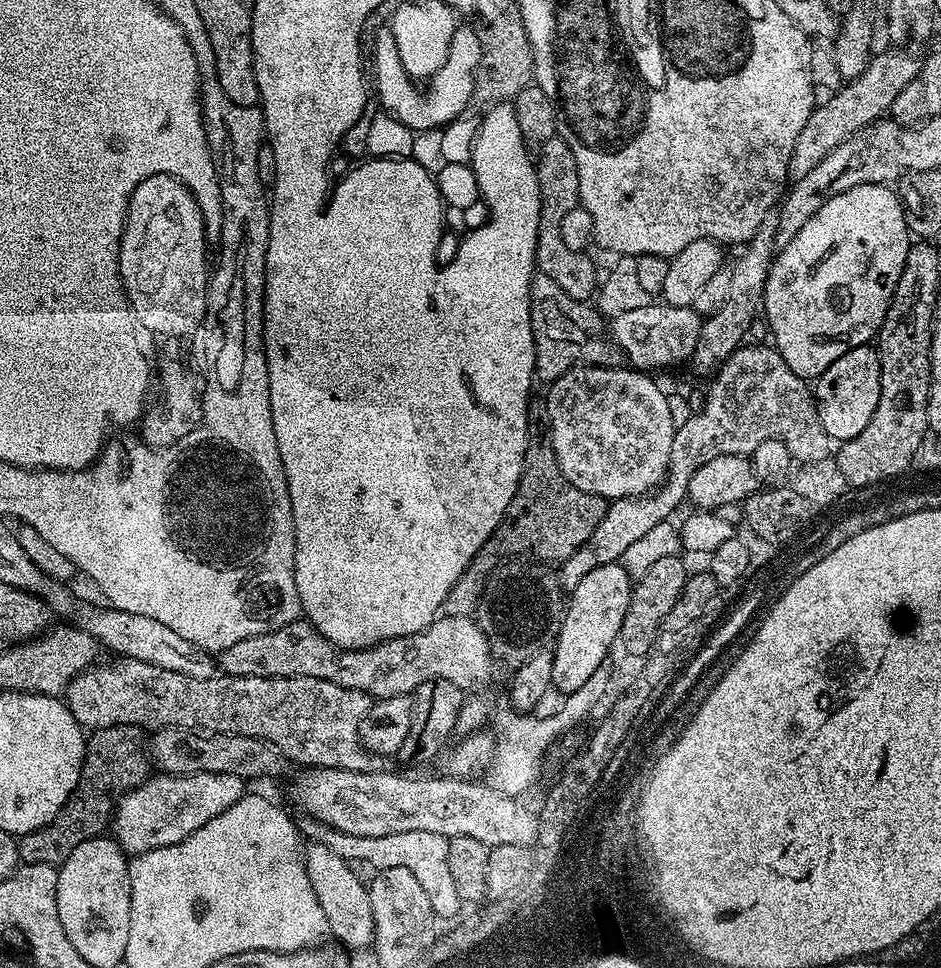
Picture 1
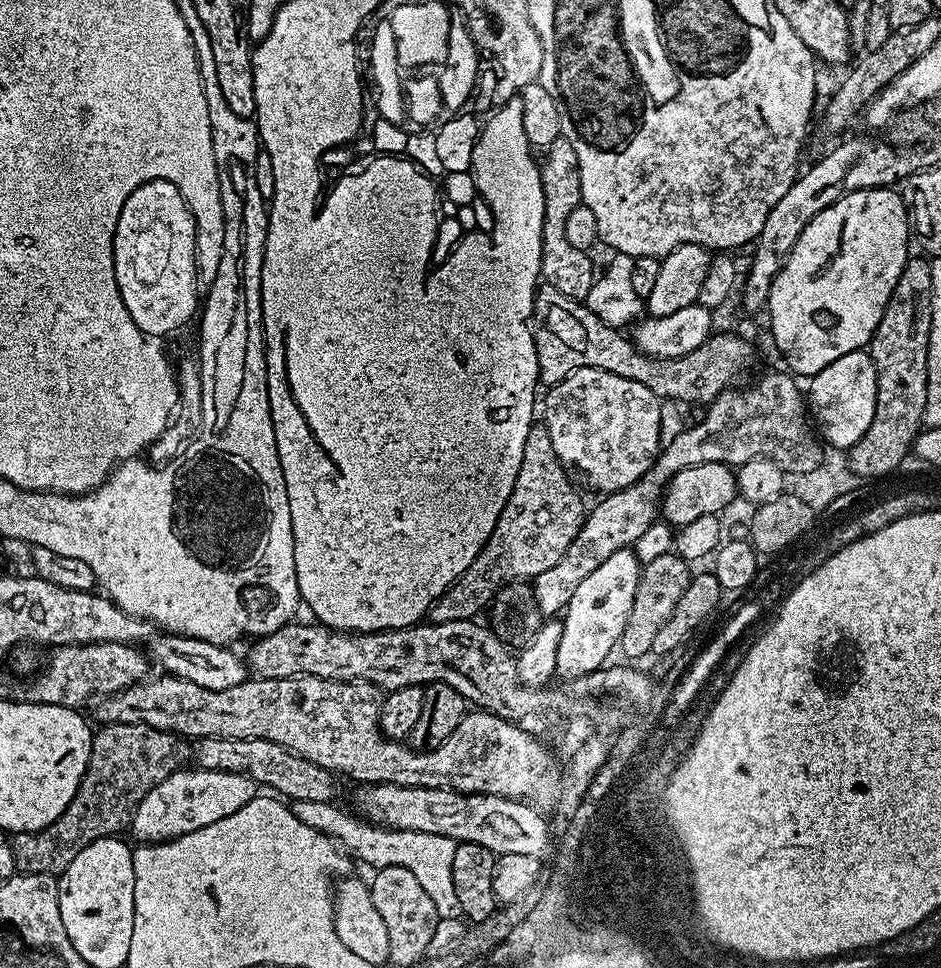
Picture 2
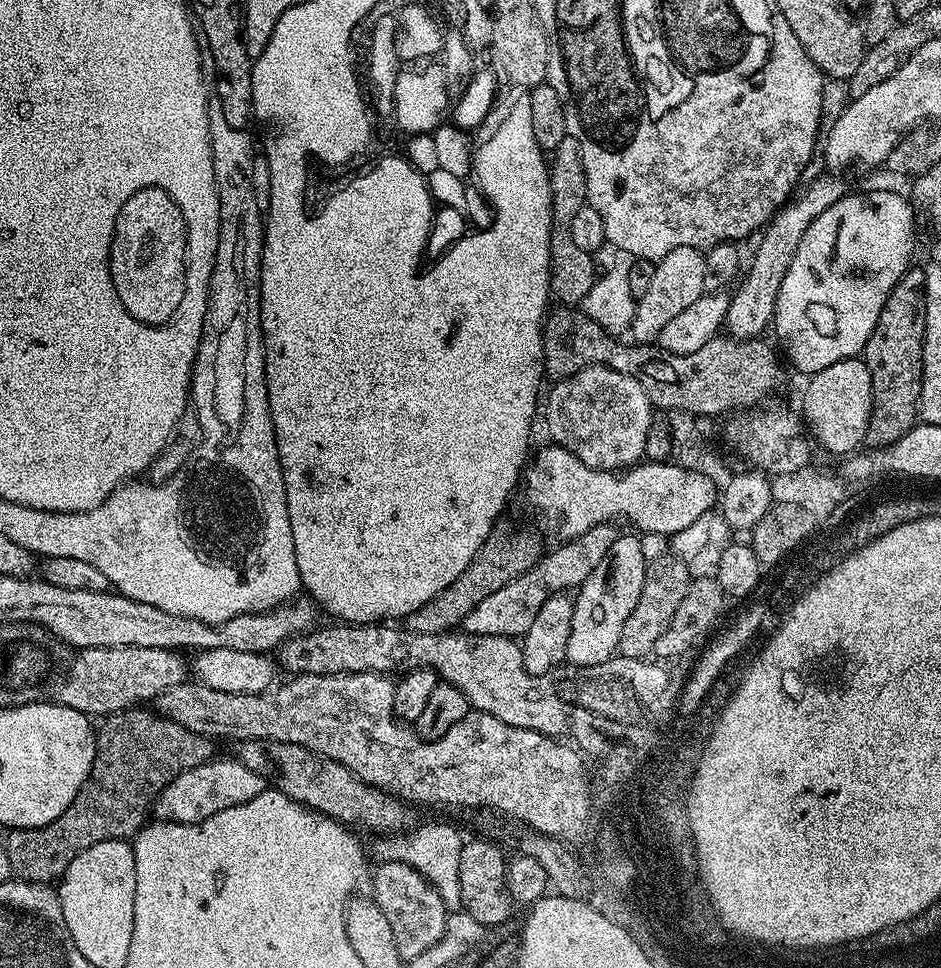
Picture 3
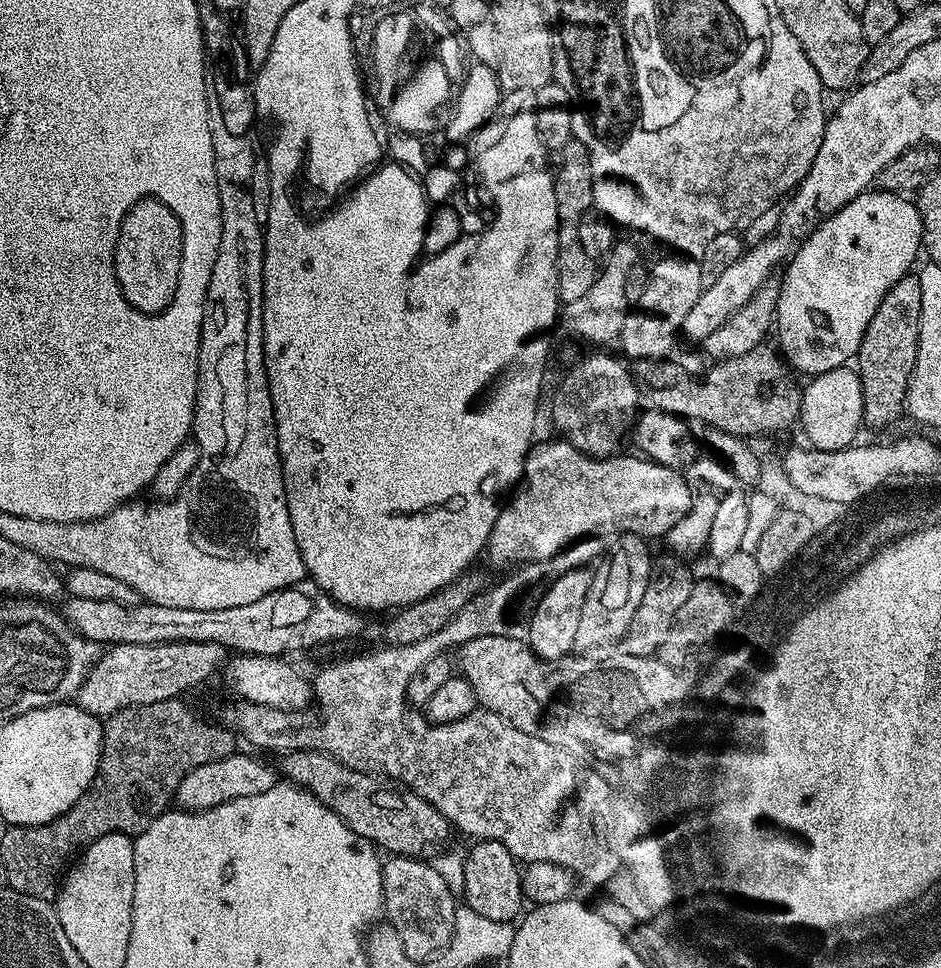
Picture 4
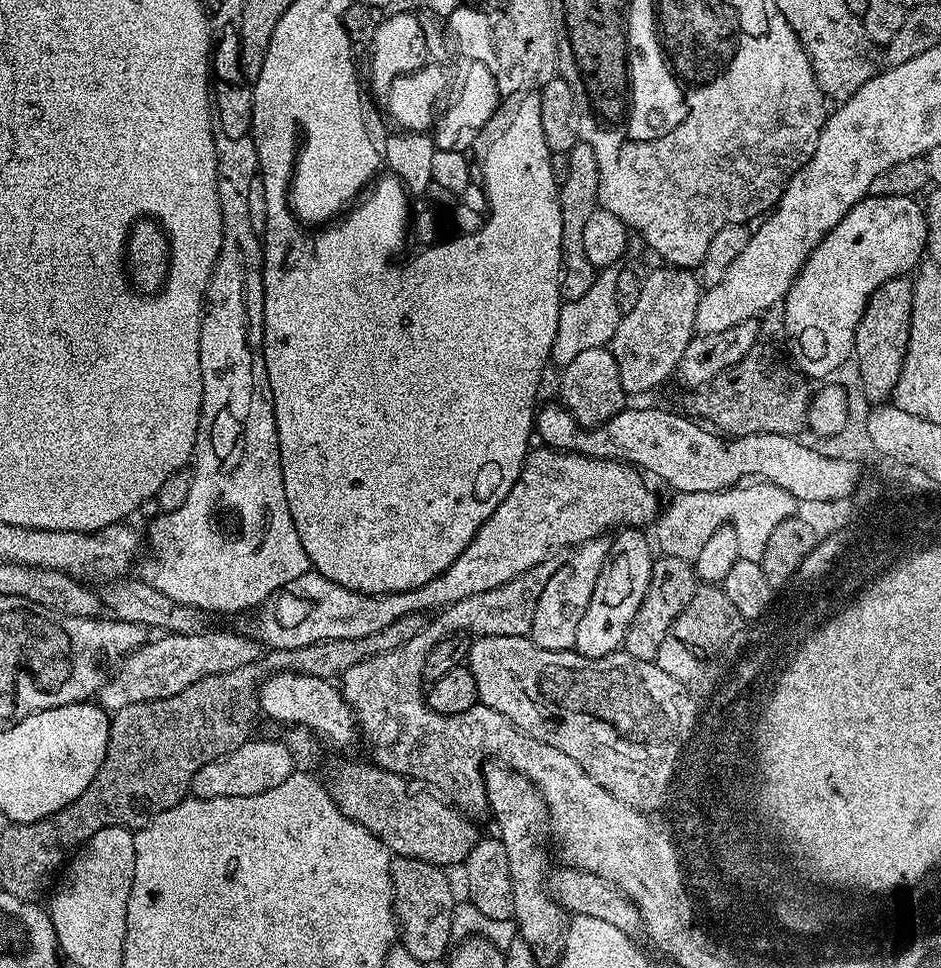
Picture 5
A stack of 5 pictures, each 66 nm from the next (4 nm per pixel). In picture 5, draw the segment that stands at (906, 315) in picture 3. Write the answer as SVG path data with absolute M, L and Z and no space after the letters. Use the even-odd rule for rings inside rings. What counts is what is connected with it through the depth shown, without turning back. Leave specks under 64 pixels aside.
M907 275L890 278L890 282L882 282L874 294L868 296L868 301L864 307L862 318L856 327L856 346L854 353L858 358L858 365L861 371L862 389L872 406L880 406L884 400L893 395L896 390L896 383L902 374L902 362L906 358L906 350L910 342L910 322L912 321L912 311L914 310L914 290L913 281Z

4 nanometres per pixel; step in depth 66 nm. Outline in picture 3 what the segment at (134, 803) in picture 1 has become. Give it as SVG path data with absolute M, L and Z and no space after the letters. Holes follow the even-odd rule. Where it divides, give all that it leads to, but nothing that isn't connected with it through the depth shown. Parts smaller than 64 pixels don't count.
M213 758L206 764L178 774L178 778L174 778L174 782L170 782L170 786L166 786L162 794L156 797L154 812L157 812L160 815L157 817L164 822L197 824L222 810L248 802L264 792L267 786L267 781L246 767L243 761Z

